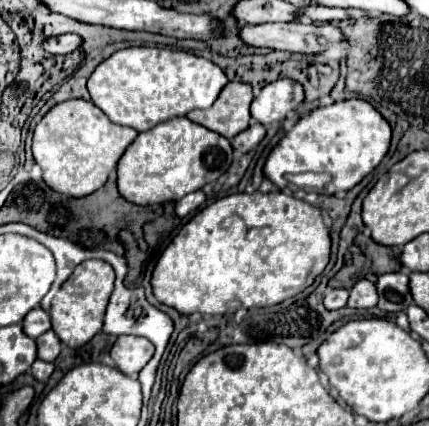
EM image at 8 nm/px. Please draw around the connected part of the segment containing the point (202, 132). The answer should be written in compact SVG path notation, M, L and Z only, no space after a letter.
M174 117L158 123L150 131L138 133L118 161L118 191L136 205L156 205L178 201L186 193L216 181L232 163L230 141L222 135L192 123L188 117Z

